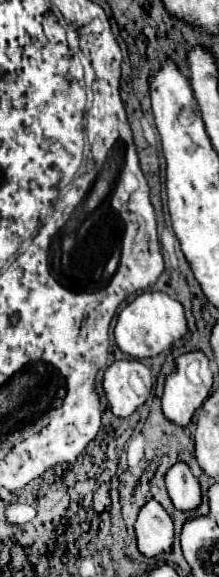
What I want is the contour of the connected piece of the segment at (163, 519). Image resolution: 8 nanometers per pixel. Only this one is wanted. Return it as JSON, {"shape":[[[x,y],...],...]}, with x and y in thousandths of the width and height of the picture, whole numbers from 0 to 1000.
{"shape":[[[712,867],[667,870],[667,877],[639,884],[621,901],[621,932],[630,953],[667,967],[712,967],[785,953],[795,908],[767,887]]]}

